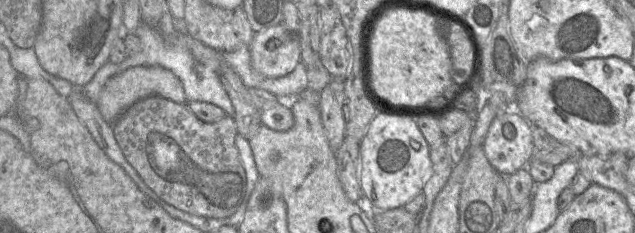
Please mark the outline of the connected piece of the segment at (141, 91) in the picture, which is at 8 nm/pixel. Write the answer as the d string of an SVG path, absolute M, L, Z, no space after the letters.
M137 66L109 79L100 93L97 106L104 120L114 124L131 105L152 95L187 103L183 85L173 72L160 66Z

